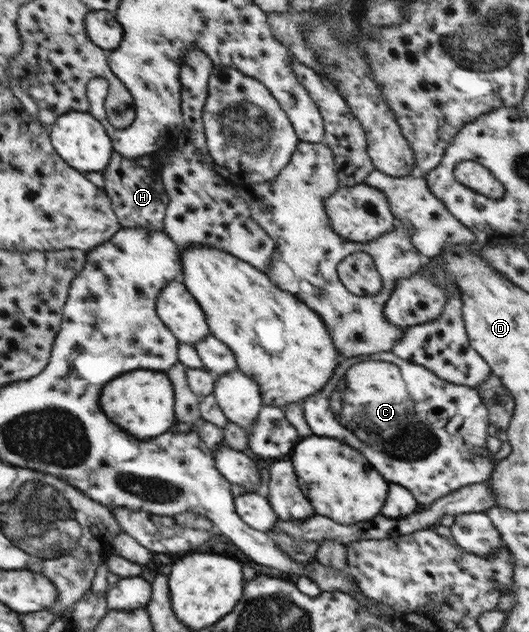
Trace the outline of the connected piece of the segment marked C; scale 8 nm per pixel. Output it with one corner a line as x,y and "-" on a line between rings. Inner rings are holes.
392,353
374,355
372,359
374,361
365,362
361,362
358,357
342,359
322,391
304,399
302,402
303,414
312,433
346,439
346,443
350,443
350,447
358,447
358,451
362,451
362,455
366,455
366,459
370,459
370,463
374,463
374,467
378,467
378,471
382,471
382,475
386,475
386,480
390,484
395,483
409,488
413,492
414,499
418,499
420,506
422,503
434,503
437,499
460,490
461,487
488,481
495,470
494,463
490,461
488,447
486,447
486,437
488,437
489,431
484,431
484,429
489,429
488,421
490,419
488,419
488,411
486,411
480,395
476,393
476,389
458,383
448,383
445,379
441,379
436,372
430,371
422,364
414,363
413,360
398,359
-
456,415
462,417
463,423
456,433
448,433
446,423
-
414,421
418,427
426,429
424,431
426,435
422,435
422,431
414,431
416,427
410,425

